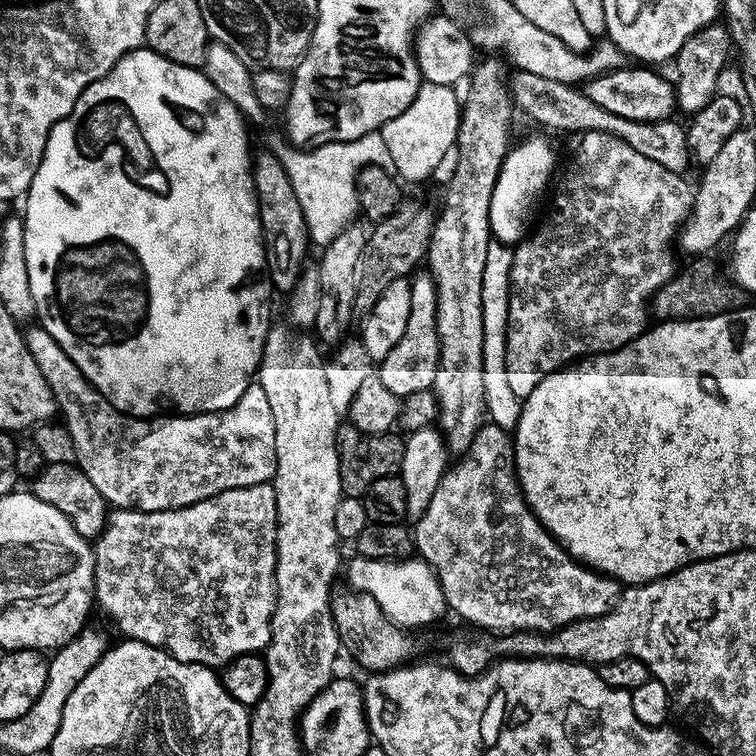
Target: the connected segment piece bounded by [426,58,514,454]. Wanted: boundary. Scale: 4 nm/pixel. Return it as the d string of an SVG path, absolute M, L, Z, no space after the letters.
M484 58L484 61L477 63L470 73L470 81L472 80L472 89L468 92L468 97L463 97L462 107L460 109L460 128L457 130L457 138L455 142L454 152L456 165L454 166L453 176L447 182L444 192L444 209L439 209L436 217L436 225L432 228L432 237L428 243L428 255L426 257L426 268L430 273L432 281L436 283L436 293L438 294L438 310L436 311L436 325L438 326L438 342L440 343L440 357L438 358L438 370L434 374L434 382L431 389L436 393L436 401L440 407L438 417L438 431L444 438L444 445L448 448L449 453L463 454L467 452L469 446L474 442L474 438L478 434L478 430L485 423L486 413L484 405L483 392L483 366L482 366L482 334L483 334L483 316L482 316L482 276L486 269L487 247L493 242L492 227L488 219L490 218L490 198L494 194L494 182L498 182L498 174L500 167L504 161L510 147L510 139L508 140L508 123L512 120L512 112L514 113L514 105L512 102L512 93L508 91L509 73L506 71L506 64L500 58Z

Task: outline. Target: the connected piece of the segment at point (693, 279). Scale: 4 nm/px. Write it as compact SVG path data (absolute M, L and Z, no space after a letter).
M708 254L693 257L688 268L675 273L655 292L650 301L650 312L657 321L698 320L734 312L749 305L750 294L729 277L724 278L712 258Z

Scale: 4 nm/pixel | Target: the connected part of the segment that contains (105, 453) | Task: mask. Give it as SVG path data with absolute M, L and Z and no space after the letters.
M33 326L29 332L26 332L26 343L30 354L34 354L34 362L38 362L38 370L42 370L42 378L46 378L46 382L54 394L59 415L61 417L64 415L64 417L62 417L62 423L64 427L67 428L70 438L74 442L76 464L86 474L86 478L90 478L90 482L94 482L94 487L98 490L98 494L102 494L102 498L113 509L137 508L140 512L161 512L162 510L170 510L171 508L185 508L194 502L202 502L214 494L222 494L226 490L267 484L275 477L276 427L274 426L274 414L270 410L270 398L266 398L266 390L262 390L262 386L259 382L249 384L247 390L242 394L242 398L238 398L238 402L234 402L234 406L230 406L221 412L168 414L163 418L137 418L131 414L125 414L117 410L116 407L84 377L82 370L78 370L78 366L74 366L74 362L66 354L66 350L62 350L62 346L58 346L58 342L54 342L54 338L50 338L50 334L45 328Z

